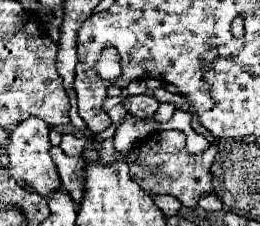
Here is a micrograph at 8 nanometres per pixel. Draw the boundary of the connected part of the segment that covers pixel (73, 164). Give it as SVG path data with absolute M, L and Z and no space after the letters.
M52 147L50 155L56 163L64 191L72 197L72 201L76 205L80 205L80 201L84 197L84 159L78 155L68 157L62 153L60 147Z

